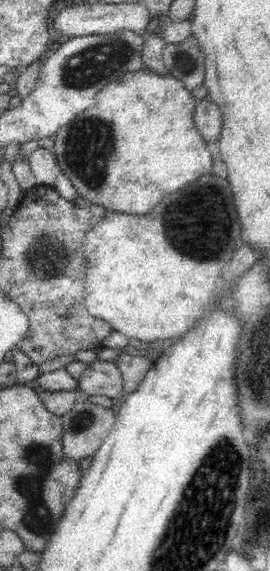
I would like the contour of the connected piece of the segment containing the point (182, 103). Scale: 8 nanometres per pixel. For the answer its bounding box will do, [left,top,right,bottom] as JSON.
[51,66,211,213]

